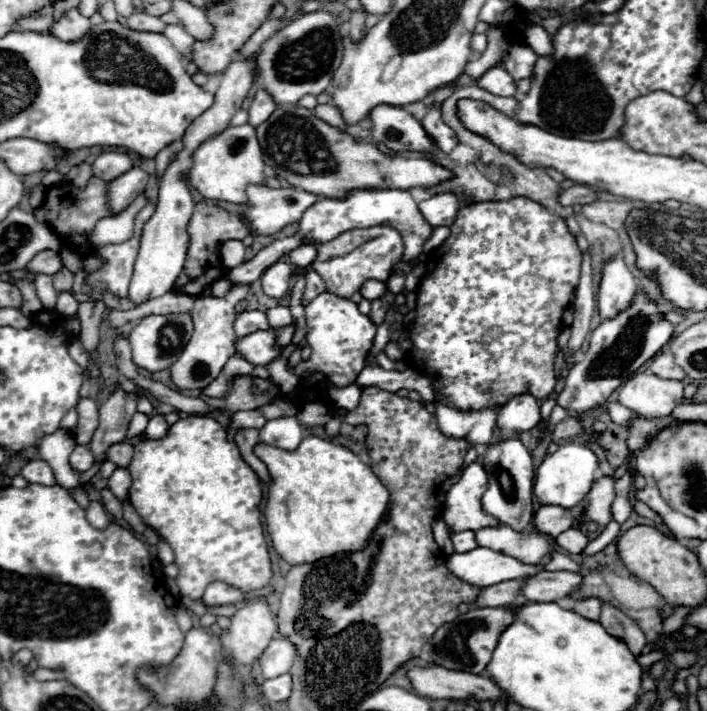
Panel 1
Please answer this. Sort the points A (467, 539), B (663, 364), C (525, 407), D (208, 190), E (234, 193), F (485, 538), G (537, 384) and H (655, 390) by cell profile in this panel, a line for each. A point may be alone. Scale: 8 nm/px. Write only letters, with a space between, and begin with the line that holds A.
A
B
C
D E
F
G
H

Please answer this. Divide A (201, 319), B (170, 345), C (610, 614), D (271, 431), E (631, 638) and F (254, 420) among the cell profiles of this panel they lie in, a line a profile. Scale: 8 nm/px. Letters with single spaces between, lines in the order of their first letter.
A
B
C E
D
F

